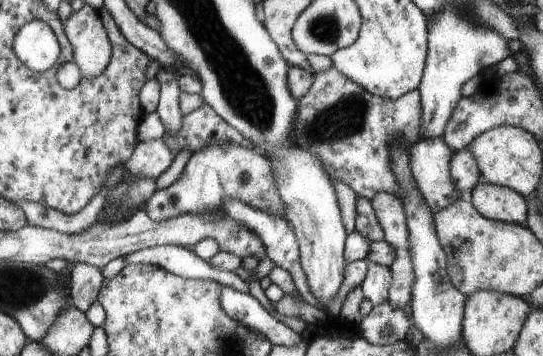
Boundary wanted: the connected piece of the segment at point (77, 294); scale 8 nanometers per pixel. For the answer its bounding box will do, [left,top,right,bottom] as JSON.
[69,262,103,314]

